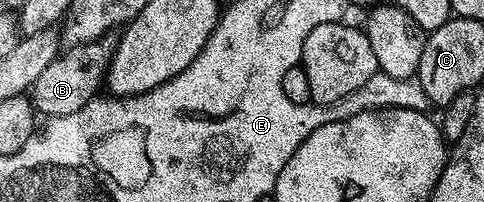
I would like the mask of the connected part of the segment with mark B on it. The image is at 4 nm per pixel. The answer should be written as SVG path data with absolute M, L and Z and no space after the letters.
M107 35L83 45L69 46L61 52L57 59L48 63L48 67L44 67L40 79L36 79L34 86L28 90L30 102L34 104L35 110L41 116L43 113L43 118L46 119L63 117L73 115L74 112L80 111L80 107L95 100L106 80L106 68L110 66L115 44L115 38Z

